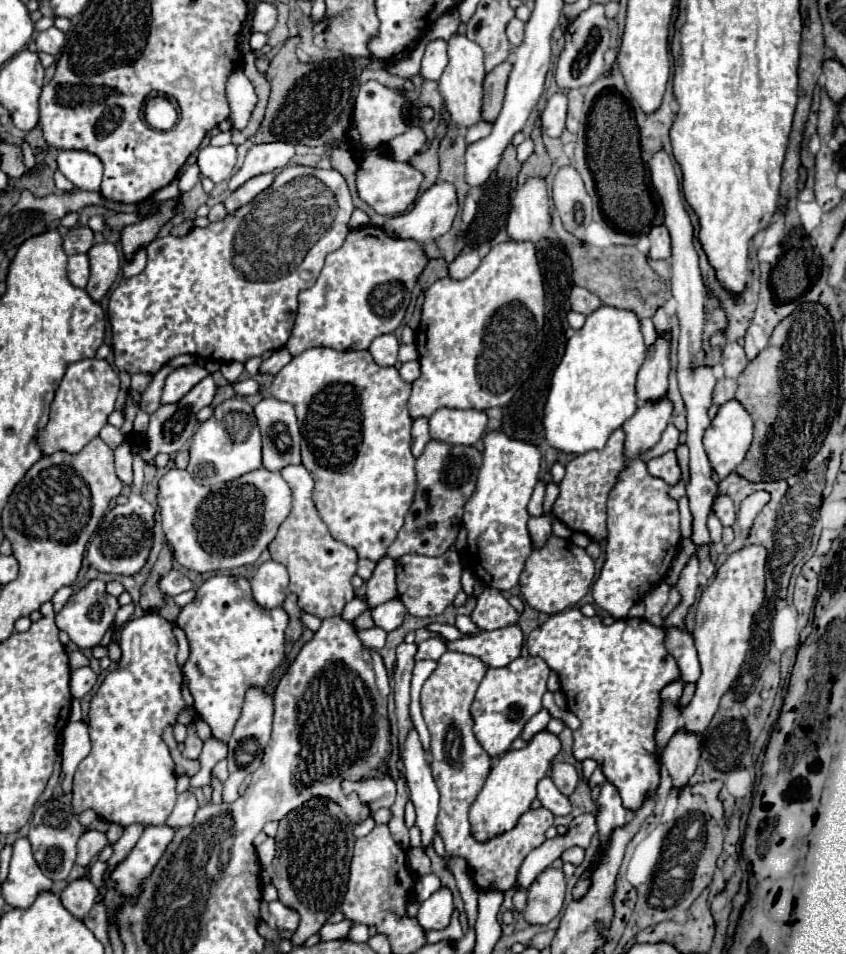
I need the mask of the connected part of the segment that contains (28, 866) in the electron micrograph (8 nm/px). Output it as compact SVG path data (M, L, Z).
M26 837L16 839L12 849L10 873L6 883L2 883L2 897L10 907L28 909L40 891L52 887L52 881L40 871Z

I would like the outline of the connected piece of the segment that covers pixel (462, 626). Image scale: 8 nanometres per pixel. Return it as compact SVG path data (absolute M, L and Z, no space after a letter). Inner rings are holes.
M458 615L456 617L456 627L460 633L468 635L468 637L474 637L474 635L480 635L480 627L470 619L470 617L464 617L464 615Z

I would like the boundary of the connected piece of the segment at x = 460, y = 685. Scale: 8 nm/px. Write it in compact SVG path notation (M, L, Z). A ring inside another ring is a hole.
M446 651L438 659L436 671L422 685L422 715L430 729L430 755L432 755L432 775L440 791L440 813L438 813L438 833L446 843L450 857L462 857L468 863L468 873L478 891L508 891L516 881L516 871L524 857L538 845L544 843L544 833L552 825L554 815L540 807L530 809L520 815L518 823L488 841L476 841L472 837L472 825L468 821L468 811L474 805L488 773L490 755L482 749L472 733L470 705L474 693L486 673L486 665L472 655Z

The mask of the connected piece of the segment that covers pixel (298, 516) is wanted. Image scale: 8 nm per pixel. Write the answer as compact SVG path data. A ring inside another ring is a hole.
M286 465L280 475L286 479L294 493L294 507L288 519L280 525L276 537L268 545L268 551L274 561L286 565L290 573L290 591L298 595L298 607L318 615L320 619L340 615L342 607L354 599L354 587L350 583L352 575L356 573L358 555L352 547L336 541L328 527L318 517L318 511L312 503L312 489L314 481L308 469L300 465Z

